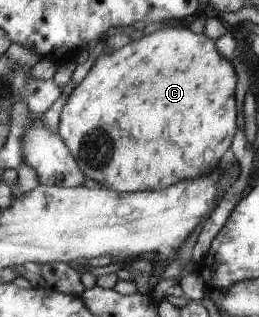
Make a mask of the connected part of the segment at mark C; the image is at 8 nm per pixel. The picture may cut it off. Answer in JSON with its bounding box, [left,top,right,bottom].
[58,26,238,193]

